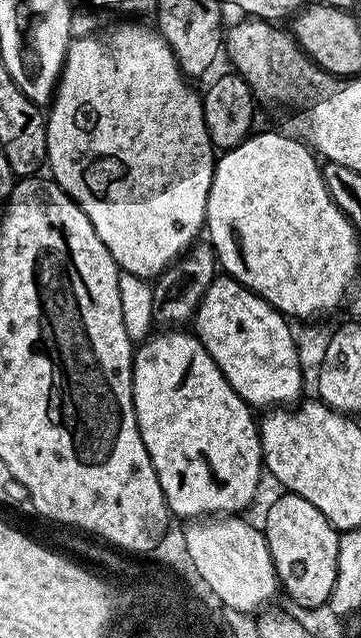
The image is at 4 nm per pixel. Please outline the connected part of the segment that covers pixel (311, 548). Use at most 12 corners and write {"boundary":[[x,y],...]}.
{"boundary":[[306,497],[268,507],[264,540],[300,607],[332,598],[341,532]]}

